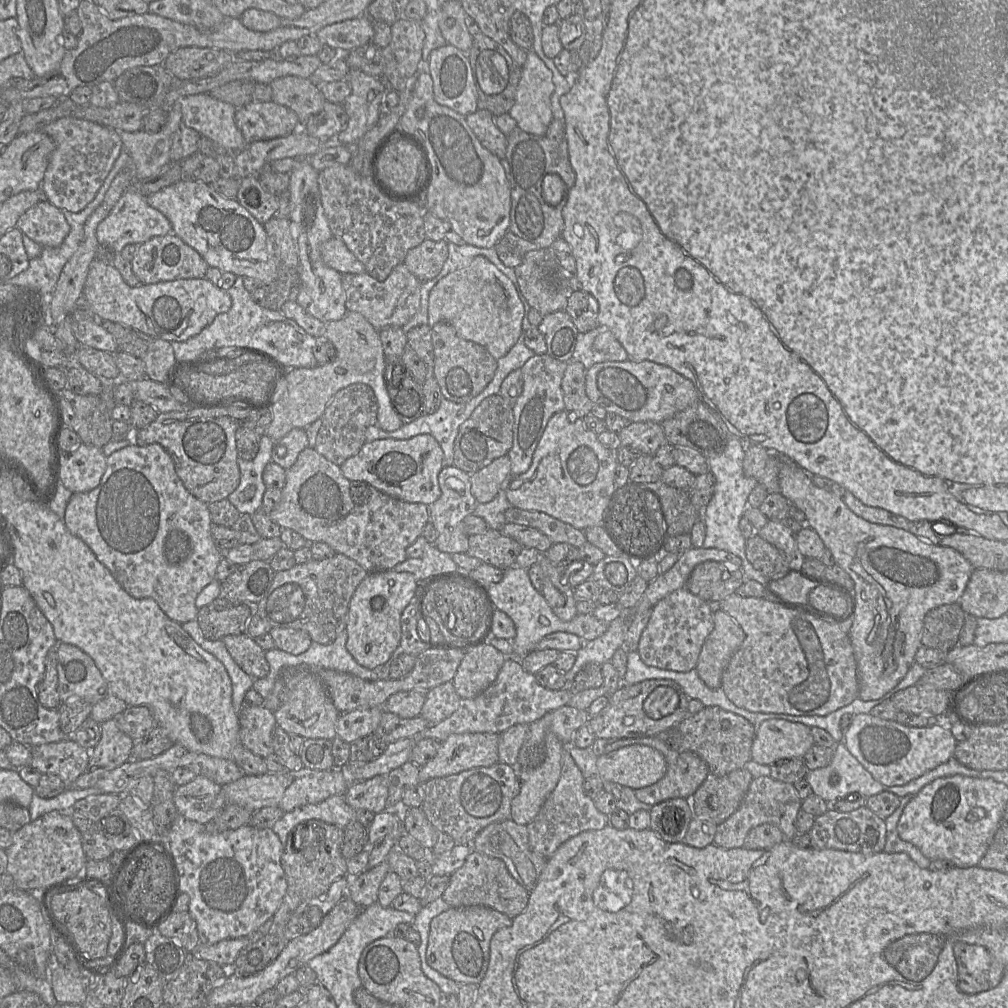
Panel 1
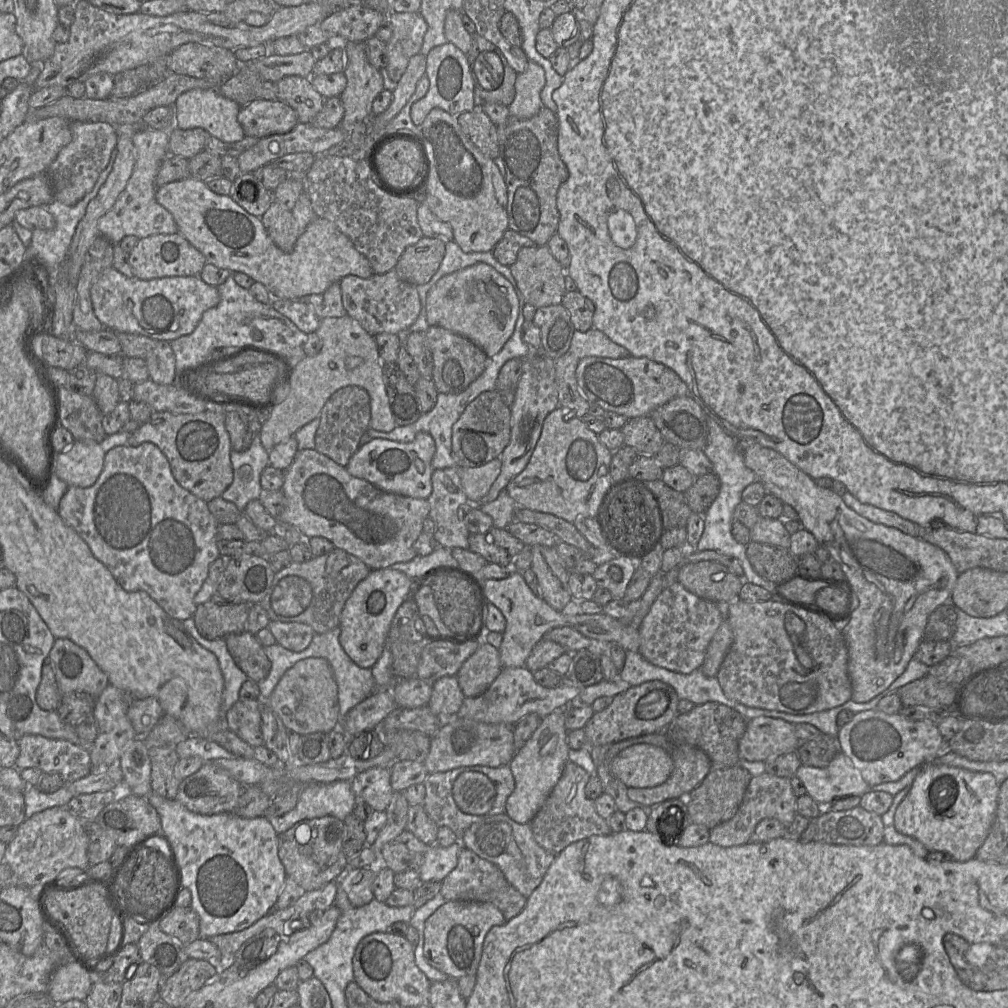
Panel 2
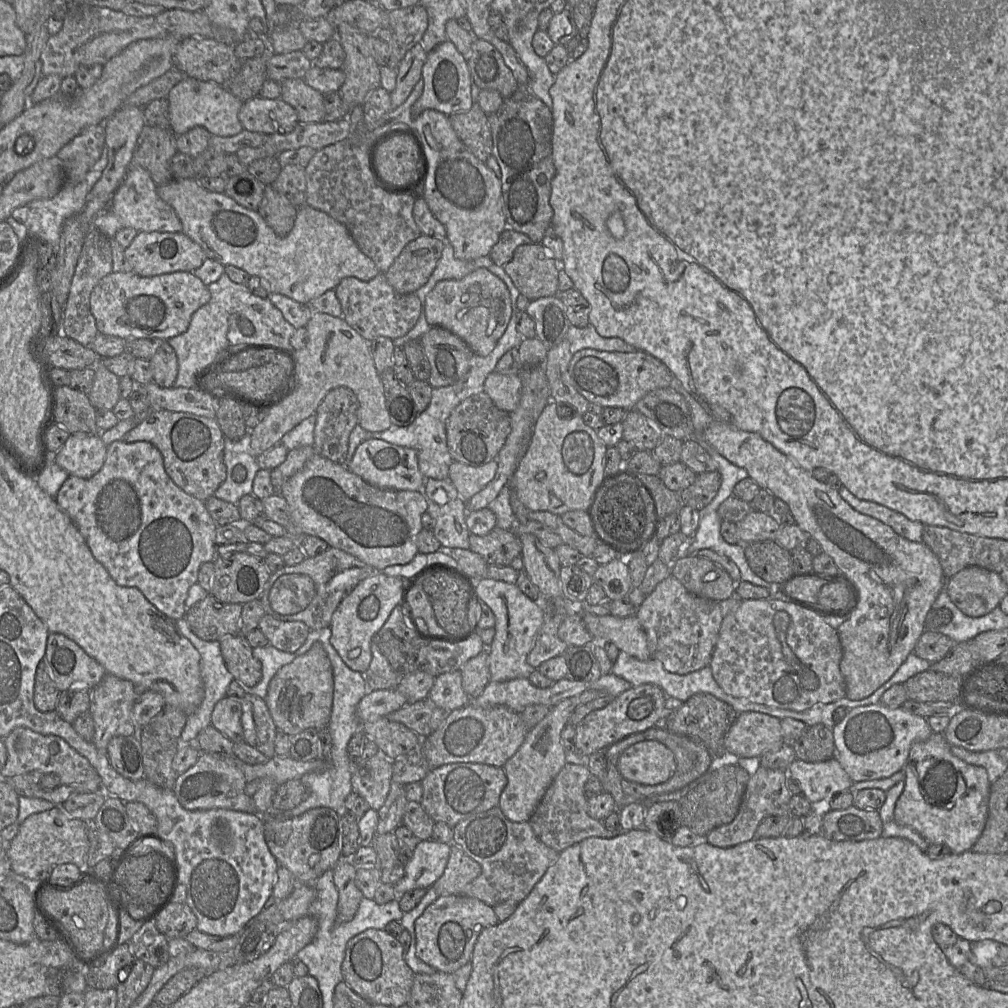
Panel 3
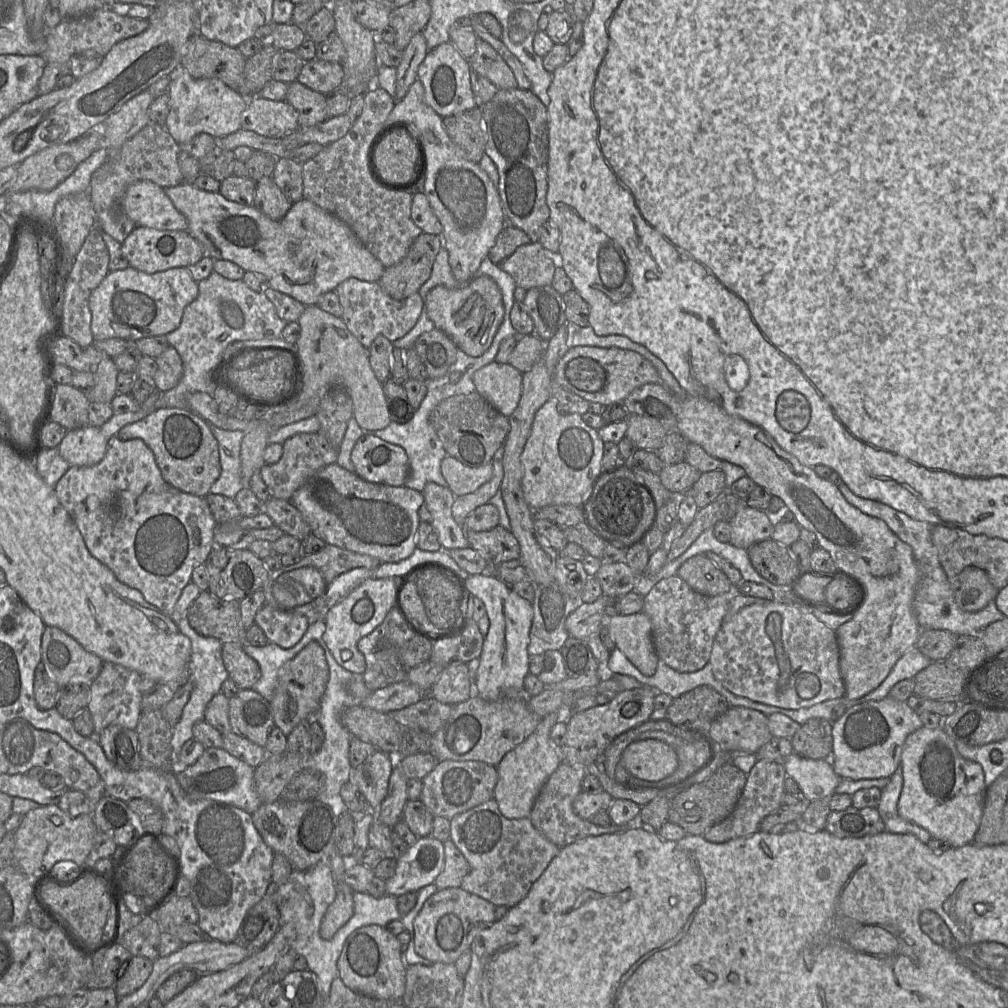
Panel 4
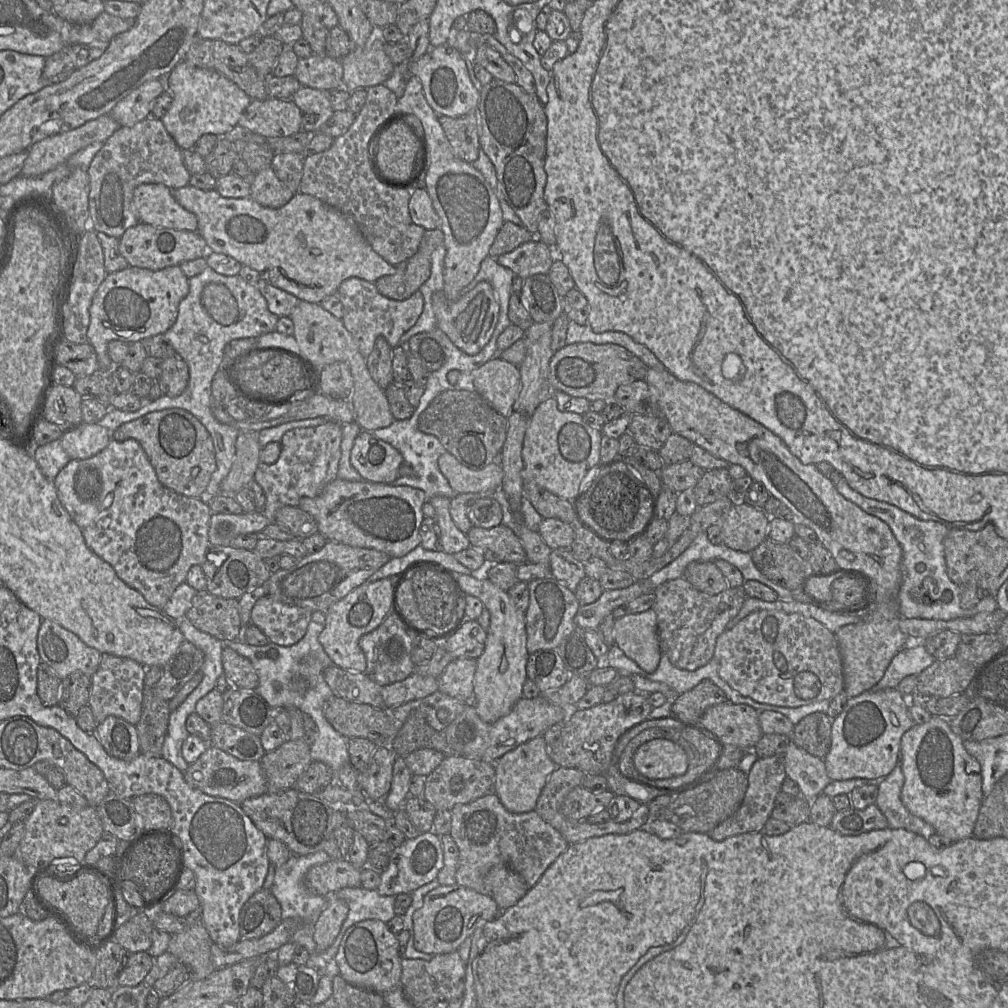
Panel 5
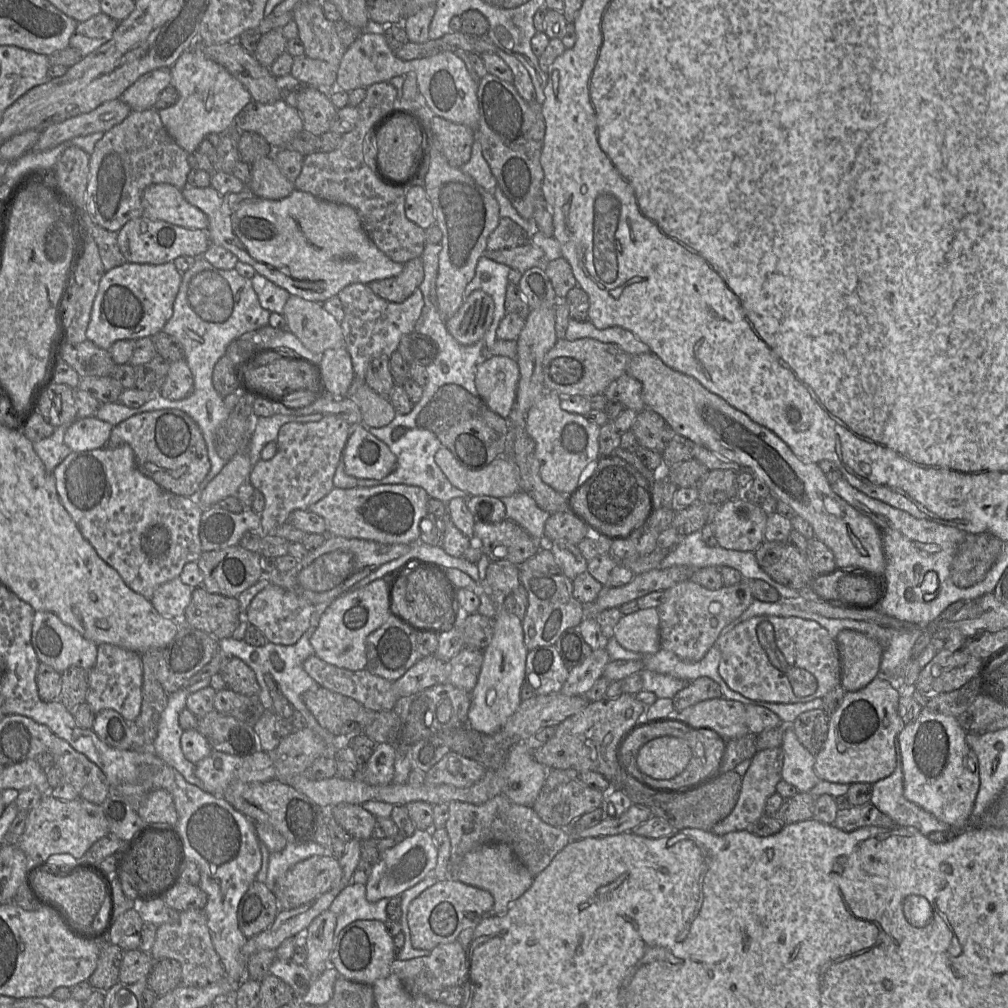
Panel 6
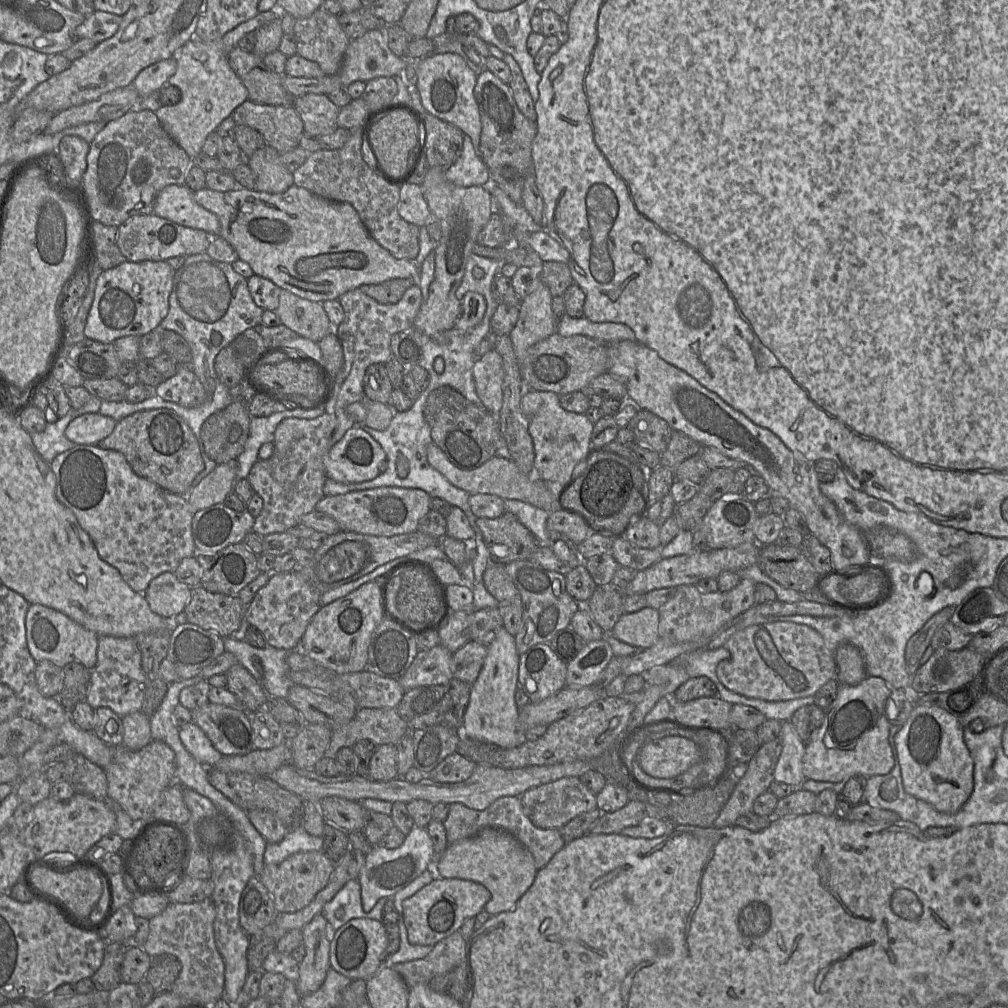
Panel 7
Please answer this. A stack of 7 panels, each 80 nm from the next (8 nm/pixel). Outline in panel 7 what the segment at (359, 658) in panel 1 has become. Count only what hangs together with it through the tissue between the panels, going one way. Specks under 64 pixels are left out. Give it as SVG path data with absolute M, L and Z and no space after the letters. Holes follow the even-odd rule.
M372 580L346 596L321 606L307 625L299 648L309 658L334 673L360 672L366 669L371 636L383 618L383 586Z

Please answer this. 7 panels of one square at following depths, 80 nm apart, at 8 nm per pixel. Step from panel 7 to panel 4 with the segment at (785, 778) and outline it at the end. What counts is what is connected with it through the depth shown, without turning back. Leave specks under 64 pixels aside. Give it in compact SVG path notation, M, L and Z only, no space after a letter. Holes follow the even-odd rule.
M793 752L784 762L784 768L787 776L798 783L806 802L829 799L841 781L830 759L809 759Z

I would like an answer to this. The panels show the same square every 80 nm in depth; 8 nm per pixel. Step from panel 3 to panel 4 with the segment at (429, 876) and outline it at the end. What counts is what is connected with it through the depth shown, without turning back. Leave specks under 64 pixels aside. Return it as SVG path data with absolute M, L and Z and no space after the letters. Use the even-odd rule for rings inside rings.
M420 837L405 854L396 859L394 875L385 881L386 894L398 897L407 892L418 892L421 888L435 882L444 867L444 844L434 837Z

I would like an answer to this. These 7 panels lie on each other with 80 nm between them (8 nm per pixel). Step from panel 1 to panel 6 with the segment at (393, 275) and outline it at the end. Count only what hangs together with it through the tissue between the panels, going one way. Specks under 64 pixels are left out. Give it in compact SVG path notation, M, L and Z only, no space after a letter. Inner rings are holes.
M361 283L346 286L337 296L344 312L340 326L345 348L353 366L354 379L348 396L353 398L353 391L365 383L369 363L382 355L390 357L397 350L401 338L414 332L414 327L424 307L424 299L422 292L417 288L404 302L391 303L378 297L368 285Z

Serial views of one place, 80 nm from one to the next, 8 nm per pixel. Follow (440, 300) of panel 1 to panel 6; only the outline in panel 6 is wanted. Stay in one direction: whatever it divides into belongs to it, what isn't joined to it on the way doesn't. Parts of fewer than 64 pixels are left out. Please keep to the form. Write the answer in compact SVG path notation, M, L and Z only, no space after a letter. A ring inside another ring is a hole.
M482 290L473 291L458 311L445 321L452 337L462 345L473 345L483 338L494 318L495 304Z

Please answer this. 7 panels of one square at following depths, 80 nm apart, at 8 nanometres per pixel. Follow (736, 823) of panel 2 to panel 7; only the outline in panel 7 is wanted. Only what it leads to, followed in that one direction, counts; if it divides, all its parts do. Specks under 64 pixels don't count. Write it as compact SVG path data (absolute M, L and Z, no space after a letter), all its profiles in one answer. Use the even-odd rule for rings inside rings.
M780 737L760 746L747 763L748 768L745 774L737 781L733 793L715 820L714 827L735 825L738 817L753 812L756 798L768 791L774 781L774 770L781 751Z

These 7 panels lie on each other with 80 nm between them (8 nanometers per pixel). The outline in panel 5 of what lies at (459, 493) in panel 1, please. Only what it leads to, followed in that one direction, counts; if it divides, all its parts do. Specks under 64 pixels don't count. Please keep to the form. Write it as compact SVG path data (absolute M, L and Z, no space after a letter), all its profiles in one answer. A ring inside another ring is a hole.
M434 496L428 500L435 510L435 521L440 531L441 550L448 554L455 554L470 547L467 534L457 528L450 516L451 499Z

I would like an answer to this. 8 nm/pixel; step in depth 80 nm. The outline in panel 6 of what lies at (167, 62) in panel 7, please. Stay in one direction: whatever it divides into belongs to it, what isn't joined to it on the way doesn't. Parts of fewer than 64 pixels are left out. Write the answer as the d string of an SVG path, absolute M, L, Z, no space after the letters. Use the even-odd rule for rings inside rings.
M159 68L139 77L121 95L132 111L143 111L154 108L161 92L170 85L170 68Z

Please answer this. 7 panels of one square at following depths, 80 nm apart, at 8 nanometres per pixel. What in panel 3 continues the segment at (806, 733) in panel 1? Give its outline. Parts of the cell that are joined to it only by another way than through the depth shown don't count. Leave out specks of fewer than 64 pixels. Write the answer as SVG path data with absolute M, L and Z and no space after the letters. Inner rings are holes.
M754 711L739 713L725 734L722 756L729 759L759 757L784 742L781 720Z

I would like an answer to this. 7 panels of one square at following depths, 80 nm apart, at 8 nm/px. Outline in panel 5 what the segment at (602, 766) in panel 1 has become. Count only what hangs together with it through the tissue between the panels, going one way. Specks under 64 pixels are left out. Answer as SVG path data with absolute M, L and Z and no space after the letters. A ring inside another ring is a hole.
M654 739L635 748L637 750L633 756L634 767L648 779L675 778L687 770L687 753L673 741Z

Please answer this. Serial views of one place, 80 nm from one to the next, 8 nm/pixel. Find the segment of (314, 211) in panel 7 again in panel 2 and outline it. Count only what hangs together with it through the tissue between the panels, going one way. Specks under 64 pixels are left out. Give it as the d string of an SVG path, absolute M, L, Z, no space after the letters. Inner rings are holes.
M187 177L157 187L156 201L172 215L178 232L205 257L206 263L231 272L242 272L255 282L262 283L274 298L301 300L311 294L324 292L331 284L347 275L369 278L373 270L368 259L358 252L351 240L334 223L315 217L297 238L294 248L286 253L270 239L260 218L251 215L230 196L219 195L210 190L204 181Z

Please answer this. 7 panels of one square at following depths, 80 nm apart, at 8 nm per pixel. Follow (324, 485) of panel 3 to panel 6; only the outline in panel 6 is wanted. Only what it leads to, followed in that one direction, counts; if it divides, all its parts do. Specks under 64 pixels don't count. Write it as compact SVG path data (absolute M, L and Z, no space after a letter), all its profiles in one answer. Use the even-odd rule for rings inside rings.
M404 484L332 488L308 510L321 516L326 524L327 536L358 538L385 544L419 543L419 523L428 514L429 497L421 487Z

